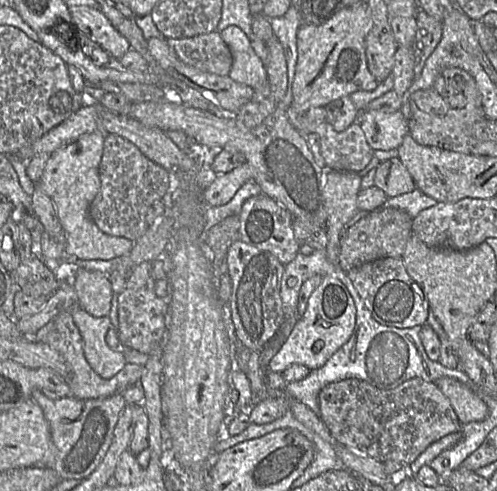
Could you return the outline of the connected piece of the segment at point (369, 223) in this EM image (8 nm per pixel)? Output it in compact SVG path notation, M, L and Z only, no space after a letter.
M383 206L349 227L344 232L339 252L339 265L345 272L381 258L401 258L412 235L411 217L405 211Z

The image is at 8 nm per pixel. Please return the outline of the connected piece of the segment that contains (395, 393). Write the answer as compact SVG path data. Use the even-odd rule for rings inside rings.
M350 378L326 385L318 395L318 416L335 442L344 445L351 452L371 457L384 463L395 461L408 466L432 443L461 431L461 423L450 400L436 382L412 378L389 390L356 378Z

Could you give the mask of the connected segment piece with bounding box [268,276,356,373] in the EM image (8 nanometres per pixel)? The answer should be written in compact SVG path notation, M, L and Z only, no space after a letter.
M333 276L324 277L309 297L304 313L285 343L270 360L268 370L282 373L293 364L304 365L310 370L322 367L350 339L355 323L356 307L347 287Z

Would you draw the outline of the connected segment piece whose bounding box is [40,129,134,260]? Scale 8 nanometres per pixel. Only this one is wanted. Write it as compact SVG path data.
M98 129L82 134L77 140L50 155L40 180L42 191L53 202L65 231L67 257L80 260L111 260L128 256L133 241L102 232L89 215L89 206L101 187L99 165L103 154L105 132Z

